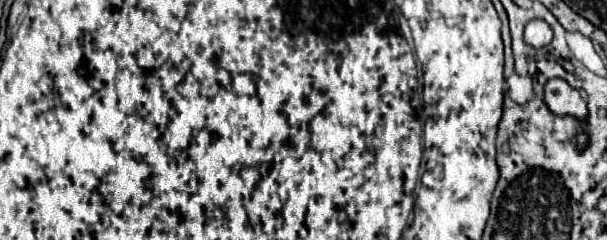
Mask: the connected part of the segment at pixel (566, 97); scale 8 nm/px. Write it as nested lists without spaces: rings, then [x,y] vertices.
[[[563,79],[547,81],[545,103],[555,115],[575,115],[579,119],[587,117],[587,103],[581,99],[579,91],[569,87],[569,83]]]

